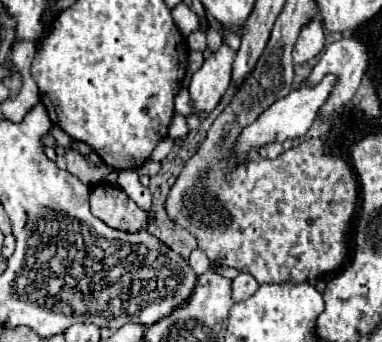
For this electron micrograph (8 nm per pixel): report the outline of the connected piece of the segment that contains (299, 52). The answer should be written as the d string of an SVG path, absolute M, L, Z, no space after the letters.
M312 19L312 21L308 21L300 29L298 41L296 41L294 51L292 51L294 63L306 63L312 57L316 57L322 49L324 49L324 29L322 29L322 21L320 19Z

